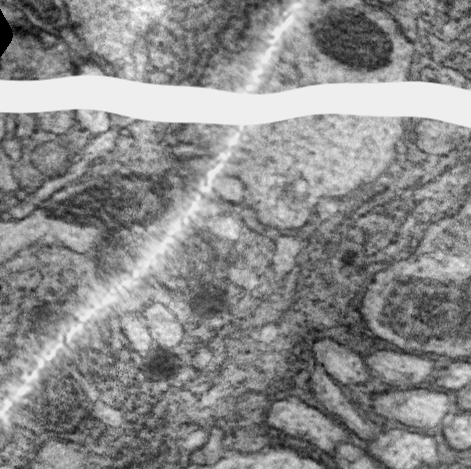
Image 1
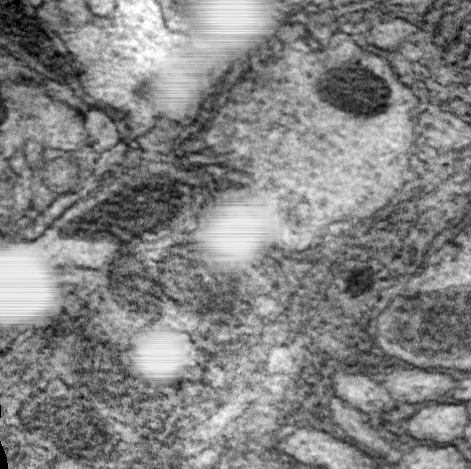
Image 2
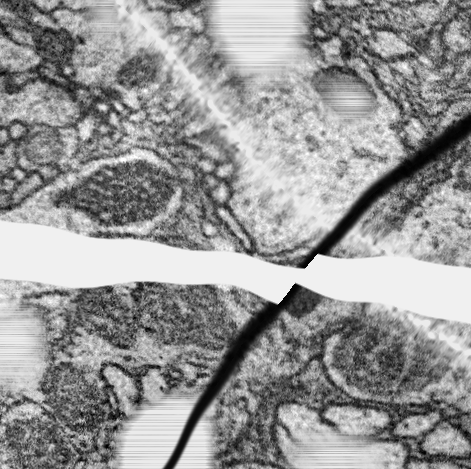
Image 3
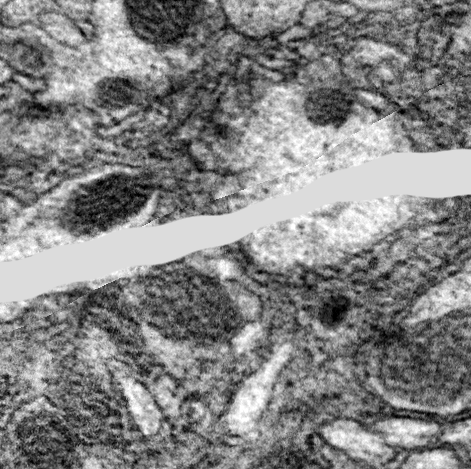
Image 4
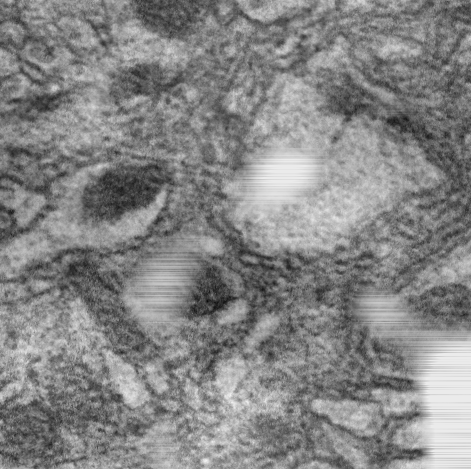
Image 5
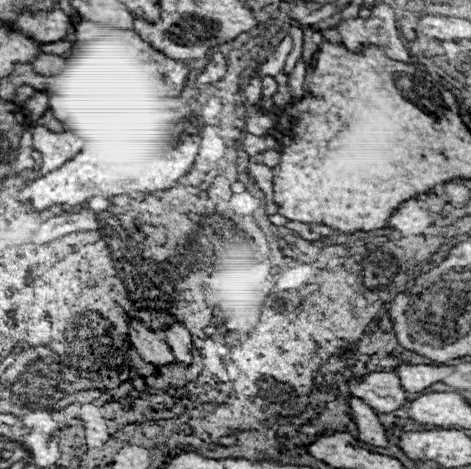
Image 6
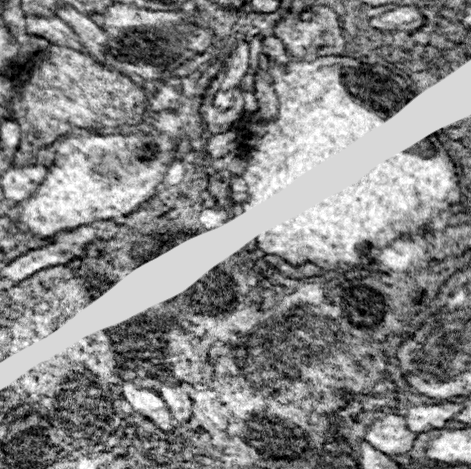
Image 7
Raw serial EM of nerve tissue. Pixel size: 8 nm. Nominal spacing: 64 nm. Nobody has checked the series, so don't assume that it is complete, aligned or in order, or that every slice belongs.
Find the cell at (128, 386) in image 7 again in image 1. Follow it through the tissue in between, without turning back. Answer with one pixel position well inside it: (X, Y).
(135, 328)

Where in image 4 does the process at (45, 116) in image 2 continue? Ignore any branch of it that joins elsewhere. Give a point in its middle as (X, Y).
(70, 134)

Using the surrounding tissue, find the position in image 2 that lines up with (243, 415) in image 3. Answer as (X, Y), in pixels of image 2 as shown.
(310, 398)

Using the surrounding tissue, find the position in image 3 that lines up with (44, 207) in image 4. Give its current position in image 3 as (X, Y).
(71, 186)

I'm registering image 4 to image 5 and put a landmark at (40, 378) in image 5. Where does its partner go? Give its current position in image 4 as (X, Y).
(58, 401)

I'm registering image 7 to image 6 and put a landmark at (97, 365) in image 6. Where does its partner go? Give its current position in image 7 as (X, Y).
(87, 417)

